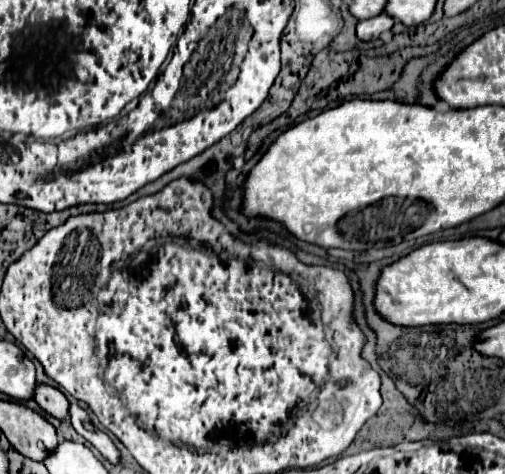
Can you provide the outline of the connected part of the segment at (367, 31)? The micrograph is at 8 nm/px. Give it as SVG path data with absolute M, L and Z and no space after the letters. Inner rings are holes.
M374 16L374 18L368 18L368 20L360 20L358 26L356 26L356 36L364 42L368 40L378 40L382 32L390 30L394 24L394 20L390 16Z

